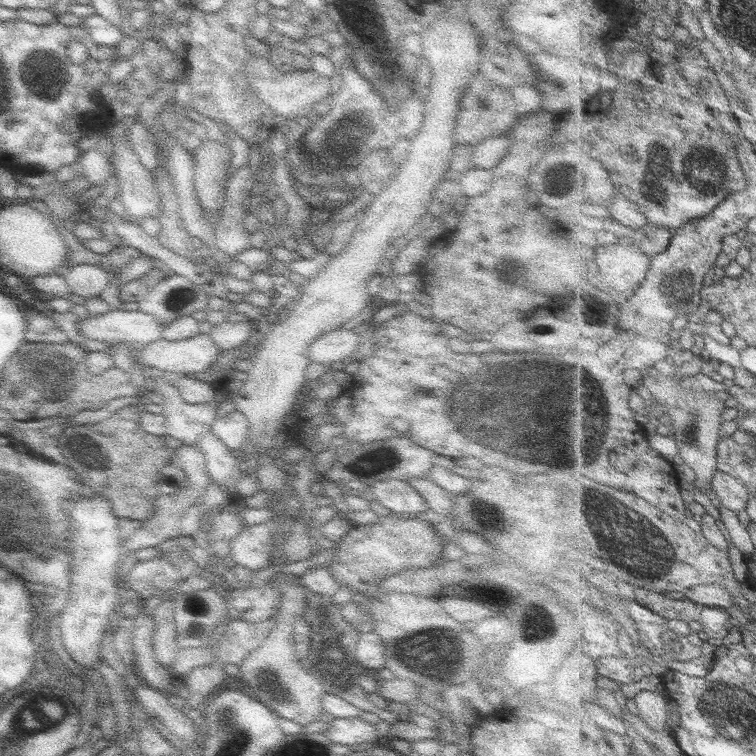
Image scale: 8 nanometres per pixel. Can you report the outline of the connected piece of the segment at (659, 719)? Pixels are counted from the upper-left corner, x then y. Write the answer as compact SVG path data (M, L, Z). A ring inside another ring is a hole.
M646 690L645 692L640 692L635 700L637 701L641 718L644 718L644 721L652 729L653 734L667 734L666 725L673 726L671 718L668 718L670 697Z

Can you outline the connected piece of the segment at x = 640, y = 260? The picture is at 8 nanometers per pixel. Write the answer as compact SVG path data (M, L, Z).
M629 240L624 244L598 248L598 264L604 284L624 294L634 294L647 280L651 262L652 258Z

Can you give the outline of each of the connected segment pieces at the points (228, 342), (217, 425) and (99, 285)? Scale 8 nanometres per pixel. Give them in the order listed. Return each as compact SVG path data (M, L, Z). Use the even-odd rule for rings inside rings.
M228 318L222 323L214 325L210 329L212 339L216 345L223 351L238 349L244 342L252 336L252 332L258 325L257 320L247 320L240 322L230 322Z
M236 409L227 416L218 417L212 425L212 431L228 448L234 450L245 450L248 441L248 419L242 411Z
M69 264L63 270L66 283L74 295L84 300L100 297L111 284L111 277L104 267L90 264Z

